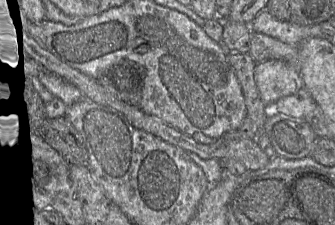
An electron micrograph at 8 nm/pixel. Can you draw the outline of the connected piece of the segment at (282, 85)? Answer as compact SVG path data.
M266 60L256 64L255 81L265 105L292 95L301 88L299 72L281 60Z

